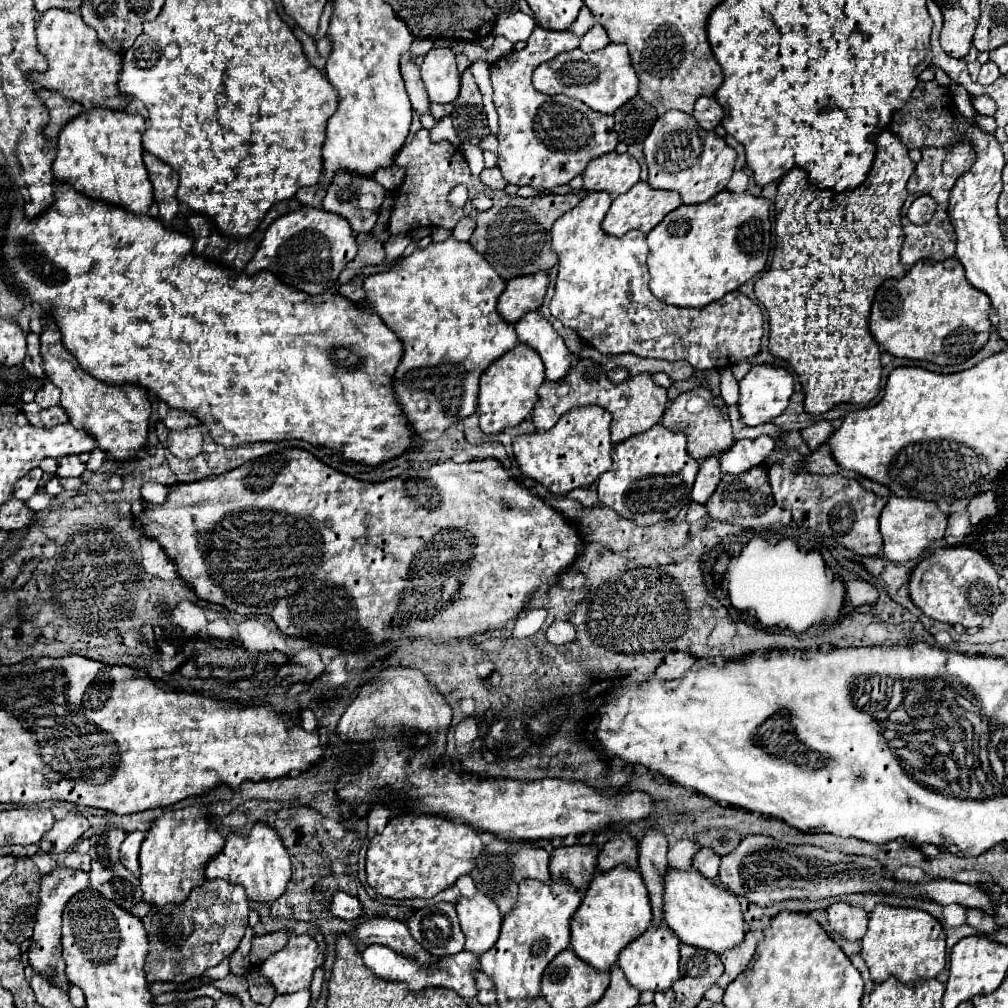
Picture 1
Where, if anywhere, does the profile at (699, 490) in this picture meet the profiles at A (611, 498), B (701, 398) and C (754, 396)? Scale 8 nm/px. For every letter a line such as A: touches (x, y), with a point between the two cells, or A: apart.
A: touches (694, 481)
B: touches (710, 456)
C: apart

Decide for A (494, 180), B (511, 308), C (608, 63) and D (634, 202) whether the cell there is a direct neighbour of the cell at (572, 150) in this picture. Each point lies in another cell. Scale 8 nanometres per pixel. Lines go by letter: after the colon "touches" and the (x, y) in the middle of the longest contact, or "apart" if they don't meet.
A: touches (502, 173)
B: apart
C: touches (564, 95)
D: apart

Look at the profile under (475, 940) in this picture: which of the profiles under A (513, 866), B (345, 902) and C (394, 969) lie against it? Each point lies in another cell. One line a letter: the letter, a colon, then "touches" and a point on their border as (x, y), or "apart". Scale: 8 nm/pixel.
A: touches (492, 900)
B: apart
C: touches (472, 952)

